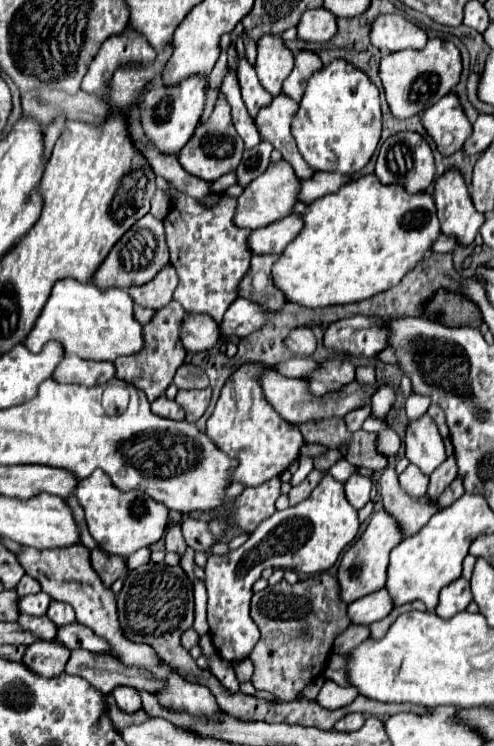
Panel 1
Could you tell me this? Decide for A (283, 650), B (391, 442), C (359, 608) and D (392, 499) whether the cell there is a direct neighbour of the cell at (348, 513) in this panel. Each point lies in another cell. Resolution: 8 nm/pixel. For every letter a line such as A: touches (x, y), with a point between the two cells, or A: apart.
A: touches (255, 623)
B: apart
C: apart
D: apart

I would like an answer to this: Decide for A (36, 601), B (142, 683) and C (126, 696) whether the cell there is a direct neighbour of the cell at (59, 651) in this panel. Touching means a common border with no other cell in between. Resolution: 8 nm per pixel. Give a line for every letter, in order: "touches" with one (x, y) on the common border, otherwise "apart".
A: apart
B: touches (67, 660)
C: apart

